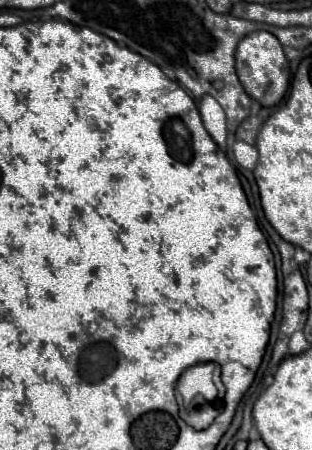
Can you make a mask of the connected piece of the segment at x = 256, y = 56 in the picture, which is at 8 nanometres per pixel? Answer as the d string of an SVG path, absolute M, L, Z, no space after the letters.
M257 30L257 32L247 34L239 42L235 58L237 58L237 76L251 98L261 102L263 106L275 106L283 100L283 96L289 88L291 70L289 70L289 62L285 58L283 46L279 44L279 40L271 32Z

